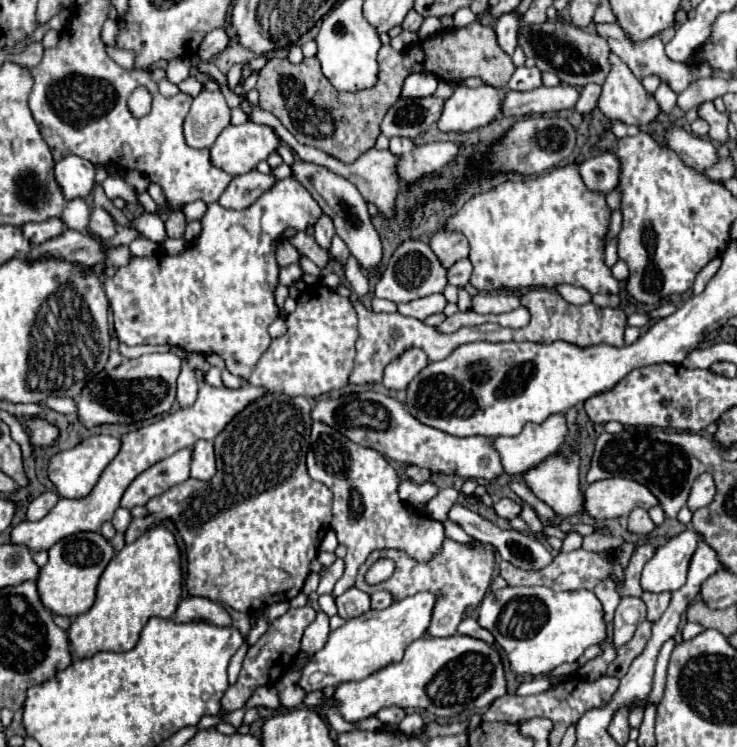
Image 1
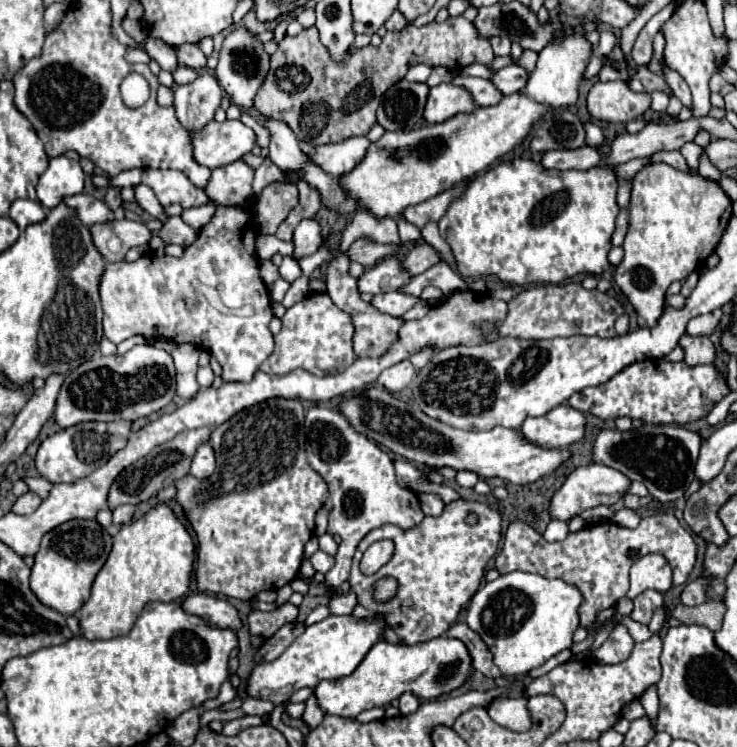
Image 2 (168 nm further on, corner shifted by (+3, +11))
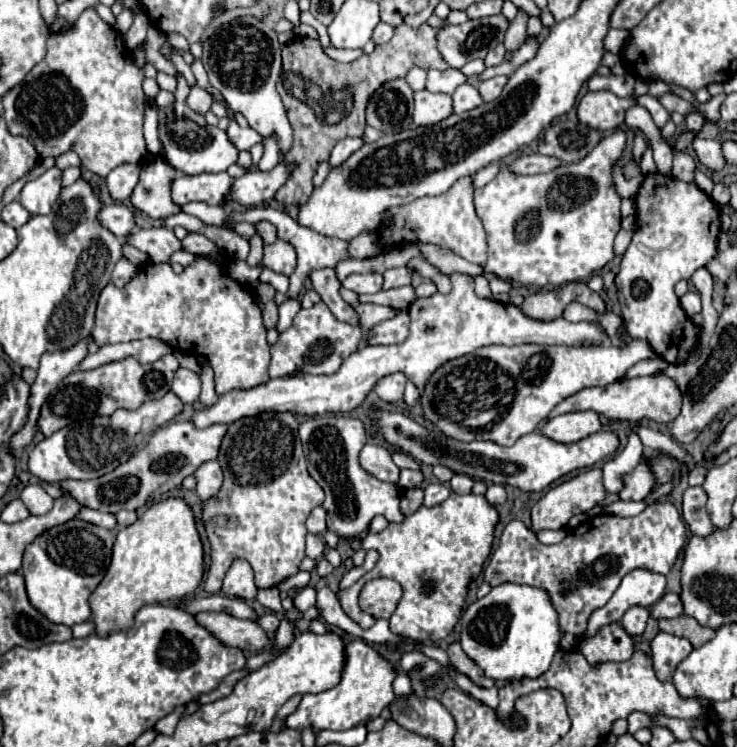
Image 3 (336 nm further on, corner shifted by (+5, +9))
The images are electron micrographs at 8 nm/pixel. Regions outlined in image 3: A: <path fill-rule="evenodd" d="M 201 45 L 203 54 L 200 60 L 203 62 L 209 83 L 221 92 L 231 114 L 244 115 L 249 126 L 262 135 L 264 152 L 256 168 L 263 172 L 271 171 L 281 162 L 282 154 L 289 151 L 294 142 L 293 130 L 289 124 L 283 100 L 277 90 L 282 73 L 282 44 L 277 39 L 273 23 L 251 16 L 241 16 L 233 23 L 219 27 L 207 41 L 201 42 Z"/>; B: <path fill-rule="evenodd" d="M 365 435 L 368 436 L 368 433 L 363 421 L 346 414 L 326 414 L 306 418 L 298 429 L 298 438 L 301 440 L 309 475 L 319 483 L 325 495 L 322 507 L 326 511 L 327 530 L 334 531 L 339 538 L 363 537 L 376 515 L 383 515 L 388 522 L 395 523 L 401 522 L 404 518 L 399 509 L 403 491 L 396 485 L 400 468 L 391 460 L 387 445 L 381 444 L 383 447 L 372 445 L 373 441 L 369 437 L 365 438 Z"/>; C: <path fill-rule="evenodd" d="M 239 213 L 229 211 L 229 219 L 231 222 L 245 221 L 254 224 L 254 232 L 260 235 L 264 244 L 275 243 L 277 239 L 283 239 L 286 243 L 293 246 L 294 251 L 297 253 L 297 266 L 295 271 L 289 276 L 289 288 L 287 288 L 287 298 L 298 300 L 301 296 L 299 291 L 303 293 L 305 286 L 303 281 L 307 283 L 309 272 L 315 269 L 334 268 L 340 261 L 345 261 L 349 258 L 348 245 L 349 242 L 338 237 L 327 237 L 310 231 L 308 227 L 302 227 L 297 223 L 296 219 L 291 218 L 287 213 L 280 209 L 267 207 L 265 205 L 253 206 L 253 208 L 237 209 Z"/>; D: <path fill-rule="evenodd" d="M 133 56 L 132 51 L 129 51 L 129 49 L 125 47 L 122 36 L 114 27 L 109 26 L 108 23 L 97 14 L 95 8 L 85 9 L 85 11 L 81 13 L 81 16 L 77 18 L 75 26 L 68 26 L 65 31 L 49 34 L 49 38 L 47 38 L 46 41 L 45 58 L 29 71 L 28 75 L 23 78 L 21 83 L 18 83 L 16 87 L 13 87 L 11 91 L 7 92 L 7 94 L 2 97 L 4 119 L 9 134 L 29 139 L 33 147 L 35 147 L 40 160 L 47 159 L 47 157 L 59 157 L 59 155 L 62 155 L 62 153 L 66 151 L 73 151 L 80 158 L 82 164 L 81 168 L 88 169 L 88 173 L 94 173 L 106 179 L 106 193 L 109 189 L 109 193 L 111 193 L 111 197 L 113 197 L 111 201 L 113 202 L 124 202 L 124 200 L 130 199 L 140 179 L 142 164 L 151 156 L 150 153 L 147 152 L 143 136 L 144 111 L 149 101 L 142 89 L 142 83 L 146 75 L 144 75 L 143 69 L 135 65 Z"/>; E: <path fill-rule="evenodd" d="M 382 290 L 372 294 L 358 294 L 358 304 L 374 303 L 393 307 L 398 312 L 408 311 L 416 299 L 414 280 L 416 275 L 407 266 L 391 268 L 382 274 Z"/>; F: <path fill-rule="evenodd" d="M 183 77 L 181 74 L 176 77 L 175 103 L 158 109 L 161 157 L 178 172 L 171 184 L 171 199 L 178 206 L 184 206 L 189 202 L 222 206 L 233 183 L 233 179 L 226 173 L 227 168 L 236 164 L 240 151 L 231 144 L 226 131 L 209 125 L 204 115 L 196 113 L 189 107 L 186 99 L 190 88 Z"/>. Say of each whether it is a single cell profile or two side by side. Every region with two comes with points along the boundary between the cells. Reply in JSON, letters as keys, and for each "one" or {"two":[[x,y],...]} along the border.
{"A":{"two":[[262,136],[272,133],[277,138],[277,143],[282,153]]},"B":{"two":[[369,439],[358,451],[358,462],[370,474],[381,480],[395,483]]},"C":{"two":[[253,223],[261,219],[268,220],[275,228],[278,238]]},"D":{"two":[[141,164],[138,162],[122,162],[106,178]]},"E":{"two":[[412,284],[397,287],[382,290]]},"F":{"two":[[225,172],[200,172],[192,175],[178,173]]}}

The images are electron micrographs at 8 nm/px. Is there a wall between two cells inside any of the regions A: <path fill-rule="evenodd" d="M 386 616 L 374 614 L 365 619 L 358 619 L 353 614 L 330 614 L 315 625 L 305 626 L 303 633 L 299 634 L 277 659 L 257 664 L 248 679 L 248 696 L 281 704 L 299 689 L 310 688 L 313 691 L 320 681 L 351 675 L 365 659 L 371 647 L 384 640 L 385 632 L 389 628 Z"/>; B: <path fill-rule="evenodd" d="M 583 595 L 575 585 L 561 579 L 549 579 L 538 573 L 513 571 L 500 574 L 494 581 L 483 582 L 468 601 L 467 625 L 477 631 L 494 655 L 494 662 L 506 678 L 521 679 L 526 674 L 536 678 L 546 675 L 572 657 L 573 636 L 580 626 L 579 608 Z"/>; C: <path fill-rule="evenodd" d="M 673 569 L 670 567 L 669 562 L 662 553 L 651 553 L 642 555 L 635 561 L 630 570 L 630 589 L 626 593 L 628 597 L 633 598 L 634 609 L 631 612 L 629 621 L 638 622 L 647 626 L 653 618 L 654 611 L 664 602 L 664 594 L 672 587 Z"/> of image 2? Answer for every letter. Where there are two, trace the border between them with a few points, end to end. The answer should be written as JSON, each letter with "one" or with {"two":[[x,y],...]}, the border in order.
{"A":"one","B":{"two":[[570,649],[567,648],[557,652],[527,673]]},"C":{"two":[[662,593],[659,590],[649,588],[633,598]]}}

